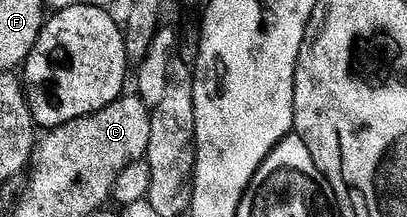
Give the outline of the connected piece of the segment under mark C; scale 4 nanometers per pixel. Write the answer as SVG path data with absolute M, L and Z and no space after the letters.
M126 93L96 113L47 130L34 148L29 183L111 183L117 188L121 171L146 154L151 114L137 94Z

